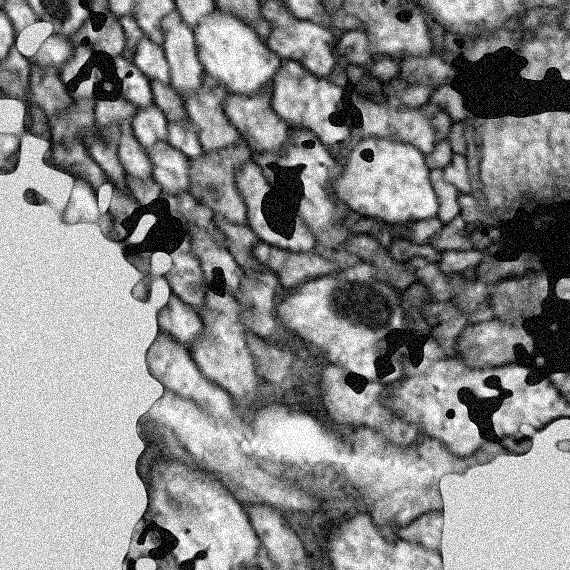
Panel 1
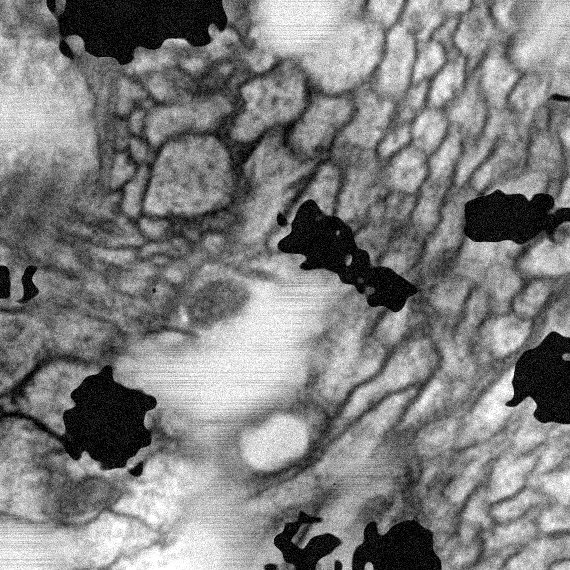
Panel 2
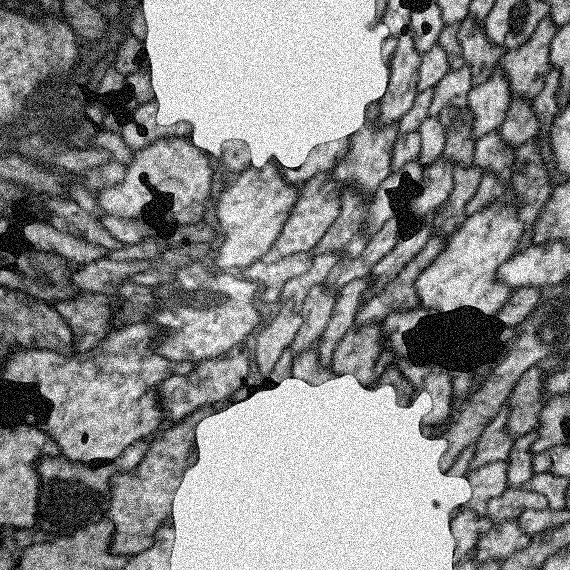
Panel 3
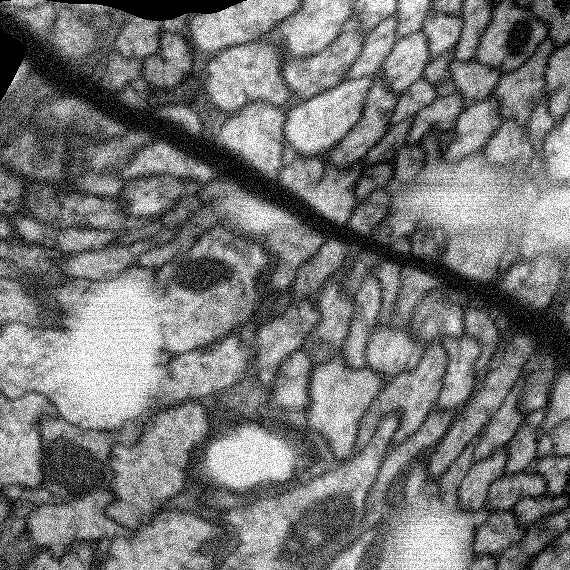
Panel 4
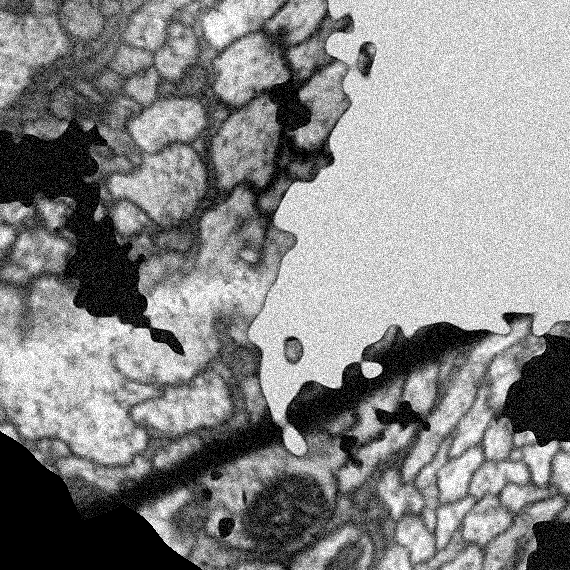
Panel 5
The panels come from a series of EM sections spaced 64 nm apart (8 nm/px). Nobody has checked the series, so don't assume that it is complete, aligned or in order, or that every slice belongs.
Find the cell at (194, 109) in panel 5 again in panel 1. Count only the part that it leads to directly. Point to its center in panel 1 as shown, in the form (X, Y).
(379, 122)

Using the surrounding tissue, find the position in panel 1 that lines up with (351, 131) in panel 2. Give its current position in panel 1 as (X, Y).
(229, 134)

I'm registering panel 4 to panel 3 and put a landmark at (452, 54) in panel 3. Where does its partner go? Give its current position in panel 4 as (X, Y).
(441, 79)

